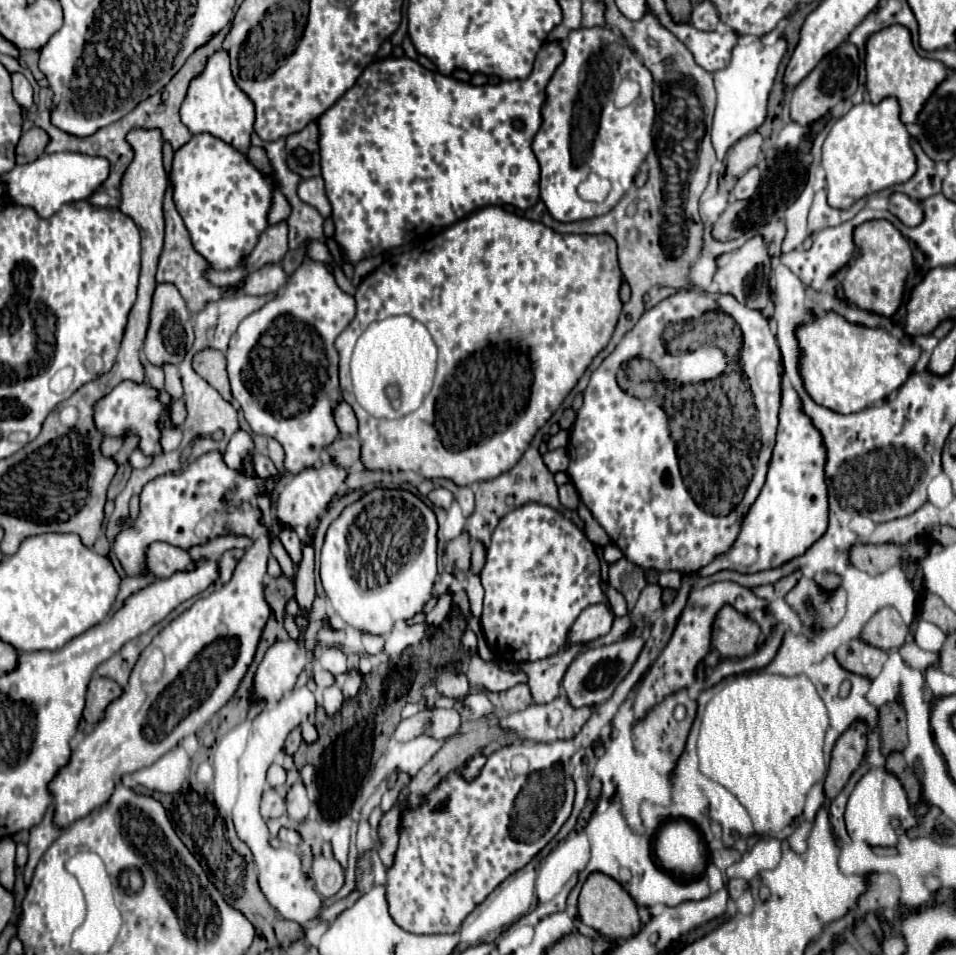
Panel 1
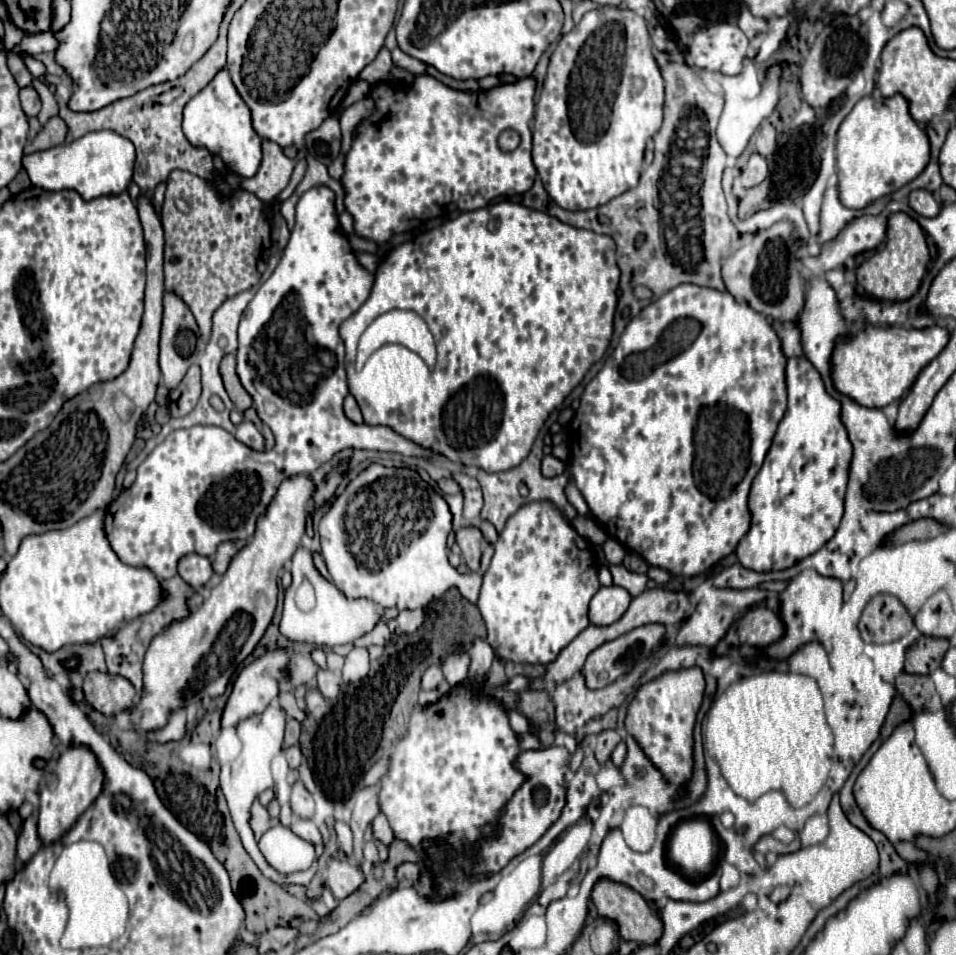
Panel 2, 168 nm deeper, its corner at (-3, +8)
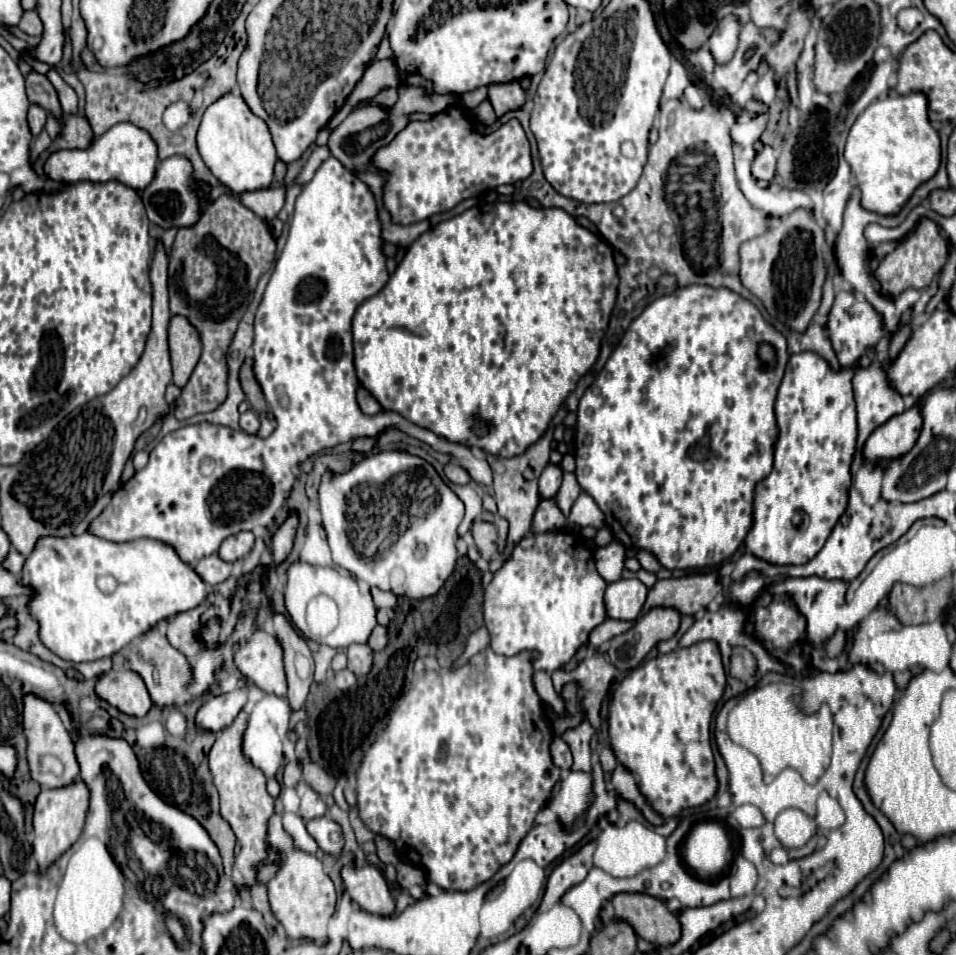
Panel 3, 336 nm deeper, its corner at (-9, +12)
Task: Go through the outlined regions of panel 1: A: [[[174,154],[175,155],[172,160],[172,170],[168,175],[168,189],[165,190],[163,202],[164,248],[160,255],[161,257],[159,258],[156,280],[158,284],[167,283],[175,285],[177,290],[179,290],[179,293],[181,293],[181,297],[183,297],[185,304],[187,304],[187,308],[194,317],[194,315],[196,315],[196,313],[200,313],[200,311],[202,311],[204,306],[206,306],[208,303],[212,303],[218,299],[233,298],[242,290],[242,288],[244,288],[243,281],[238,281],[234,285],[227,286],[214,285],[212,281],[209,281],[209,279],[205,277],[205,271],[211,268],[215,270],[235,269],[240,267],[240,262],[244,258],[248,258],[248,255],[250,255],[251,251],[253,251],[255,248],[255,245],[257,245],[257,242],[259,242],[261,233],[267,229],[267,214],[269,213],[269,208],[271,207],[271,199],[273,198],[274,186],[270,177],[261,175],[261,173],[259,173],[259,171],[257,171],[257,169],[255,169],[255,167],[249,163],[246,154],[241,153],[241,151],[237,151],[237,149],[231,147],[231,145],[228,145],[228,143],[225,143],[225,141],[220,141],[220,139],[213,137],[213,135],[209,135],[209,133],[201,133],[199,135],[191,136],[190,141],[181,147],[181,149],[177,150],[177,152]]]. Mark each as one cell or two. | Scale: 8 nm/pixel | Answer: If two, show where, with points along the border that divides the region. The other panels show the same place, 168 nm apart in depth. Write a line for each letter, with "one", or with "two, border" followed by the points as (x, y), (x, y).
A: two, border (169, 183), (175, 207), (190, 236), (192, 247), (212, 267)

